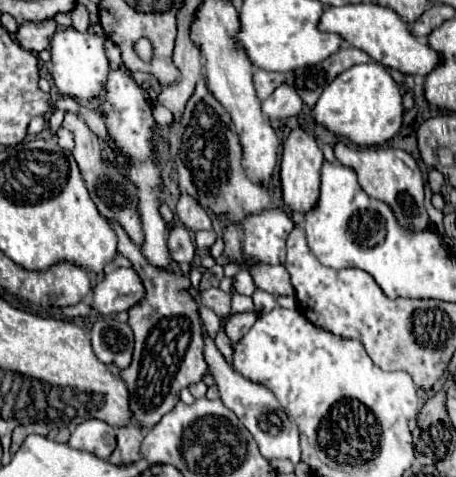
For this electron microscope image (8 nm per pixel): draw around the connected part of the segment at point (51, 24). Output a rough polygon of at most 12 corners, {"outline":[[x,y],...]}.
{"outline":[[54,20],[26,22],[16,40],[38,54],[48,50],[58,24]]}

